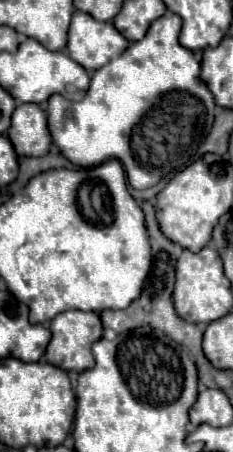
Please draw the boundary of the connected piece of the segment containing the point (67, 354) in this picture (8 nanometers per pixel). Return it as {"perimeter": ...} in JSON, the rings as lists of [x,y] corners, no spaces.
{"perimeter":[[[66,310],[58,316],[52,318],[50,322],[50,332],[52,340],[46,348],[46,360],[66,372],[76,370],[84,372],[94,366],[94,356],[92,356],[92,344],[102,338],[102,322],[96,312],[82,312],[82,310]]]}

